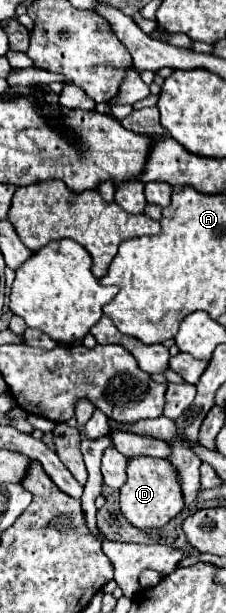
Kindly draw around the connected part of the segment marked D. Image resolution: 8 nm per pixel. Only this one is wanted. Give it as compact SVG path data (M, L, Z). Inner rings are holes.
M132 457L128 463L128 481L120 489L120 509L124 517L140 527L164 527L174 515L178 515L184 509L184 497L182 487L178 485L174 465L170 465L166 459L154 459L154 457Z

